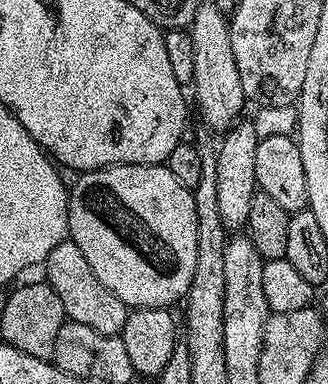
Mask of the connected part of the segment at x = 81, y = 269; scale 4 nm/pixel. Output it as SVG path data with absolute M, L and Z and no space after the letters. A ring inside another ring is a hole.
M65 240L58 244L58 248L51 250L42 263L43 277L48 286L58 292L58 300L62 300L64 317L69 322L86 324L86 328L94 328L94 332L102 332L106 336L123 335L124 325L128 319L129 307L98 276L94 276L94 268L86 261L86 256L82 256L82 251L78 249L78 244L71 240Z

